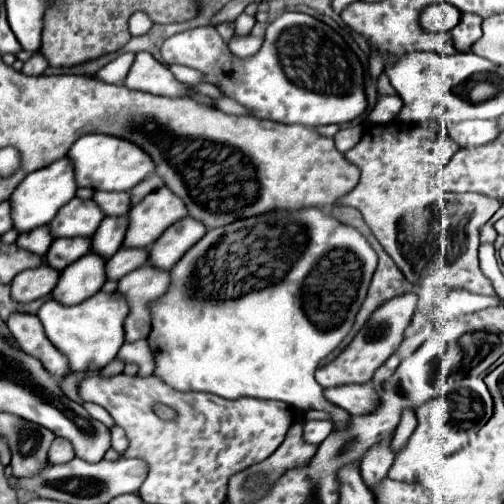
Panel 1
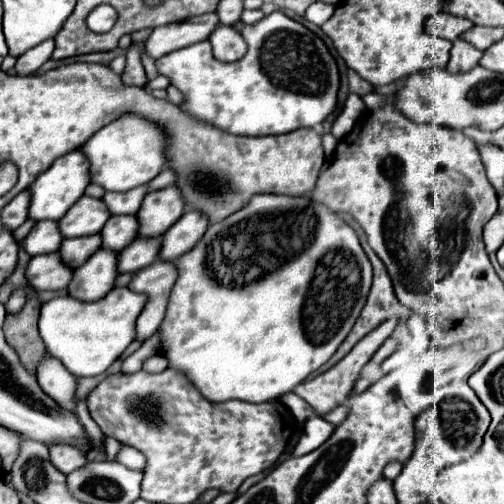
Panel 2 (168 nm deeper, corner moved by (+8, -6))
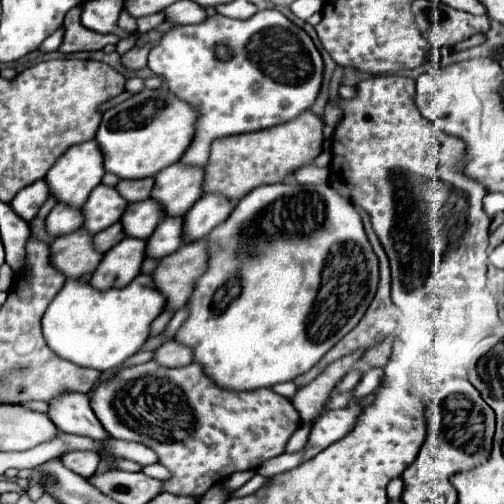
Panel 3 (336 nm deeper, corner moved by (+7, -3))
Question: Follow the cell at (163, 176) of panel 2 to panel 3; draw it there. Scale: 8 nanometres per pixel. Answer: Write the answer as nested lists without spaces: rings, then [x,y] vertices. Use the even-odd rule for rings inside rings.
[[[277,9],[257,11],[253,17],[245,21],[223,17],[223,15],[211,15],[201,25],[183,25],[183,27],[171,29],[165,35],[165,39],[161,39],[161,43],[153,47],[153,51],[149,53],[147,65],[155,75],[165,79],[167,87],[173,89],[173,93],[179,99],[187,101],[199,113],[193,141],[181,157],[181,163],[189,167],[205,165],[205,161],[209,159],[209,145],[213,139],[235,135],[235,133],[251,133],[251,131],[269,129],[269,127],[287,123],[299,117],[301,113],[309,111],[319,97],[323,71],[325,71],[323,57],[319,49],[315,47],[313,39]],[[217,43],[229,43],[235,57],[227,63],[215,59],[213,49]]]

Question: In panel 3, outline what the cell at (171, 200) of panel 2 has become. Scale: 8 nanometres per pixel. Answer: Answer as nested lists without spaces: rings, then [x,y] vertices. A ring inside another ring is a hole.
[[[175,163],[155,175],[151,199],[163,207],[165,217],[183,217],[201,197],[201,181],[203,169]]]

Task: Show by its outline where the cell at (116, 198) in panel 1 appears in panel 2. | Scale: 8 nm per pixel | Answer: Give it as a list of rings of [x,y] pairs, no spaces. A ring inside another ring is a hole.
[[[138,186],[128,192],[106,192],[104,202],[112,214],[136,214],[144,196],[148,192],[148,186]]]

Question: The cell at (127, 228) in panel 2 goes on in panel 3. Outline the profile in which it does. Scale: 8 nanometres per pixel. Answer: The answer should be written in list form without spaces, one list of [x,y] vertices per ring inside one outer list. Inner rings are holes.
[[[149,199],[149,201],[127,205],[119,223],[123,225],[123,233],[127,237],[149,239],[161,219],[163,219],[163,209],[157,205],[157,201]]]

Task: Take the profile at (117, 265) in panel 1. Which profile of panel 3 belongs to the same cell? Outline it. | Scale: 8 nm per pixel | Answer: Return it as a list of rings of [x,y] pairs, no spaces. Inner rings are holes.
[[[165,217],[147,239],[145,257],[161,259],[169,253],[175,253],[181,245],[181,217]]]

